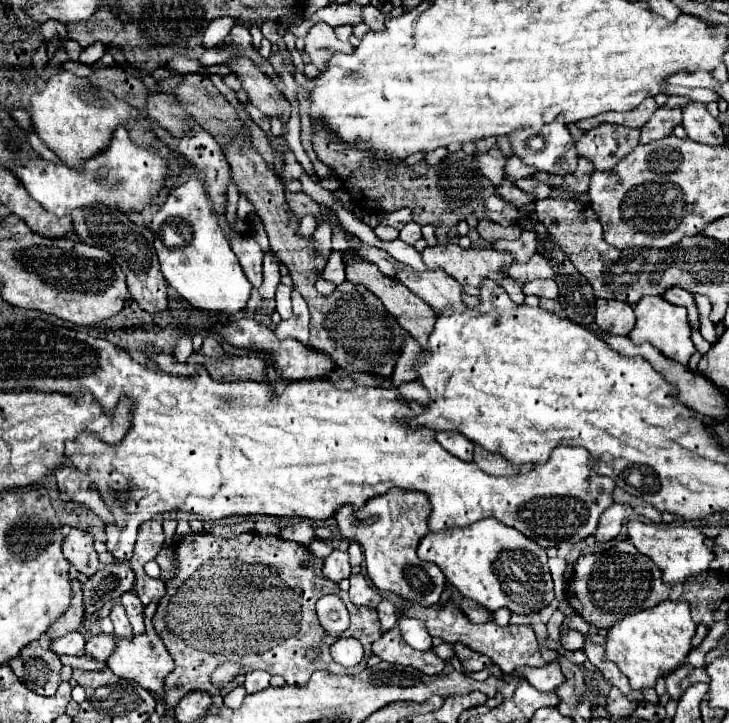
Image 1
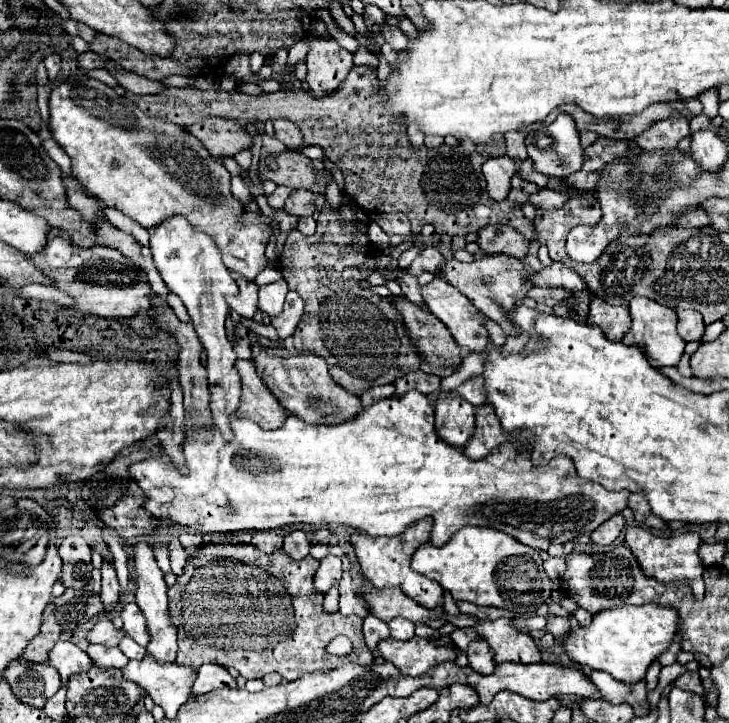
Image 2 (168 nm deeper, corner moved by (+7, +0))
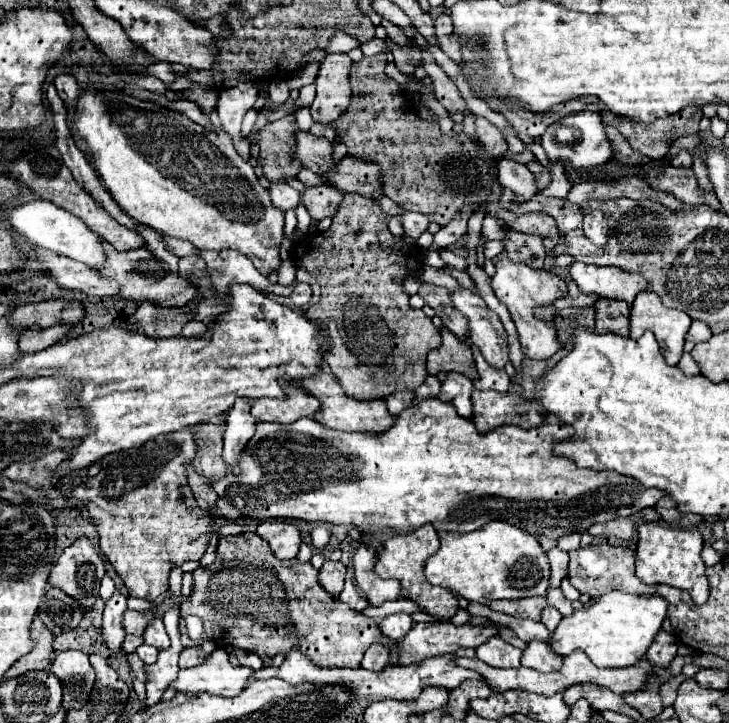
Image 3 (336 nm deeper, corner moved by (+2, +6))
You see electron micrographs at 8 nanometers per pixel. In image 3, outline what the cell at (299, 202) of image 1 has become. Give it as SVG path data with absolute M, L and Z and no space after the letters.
M328 184L306 188L304 194L302 194L302 204L306 206L308 214L314 220L334 216L334 210L340 206L340 202L342 202L342 192L334 190Z

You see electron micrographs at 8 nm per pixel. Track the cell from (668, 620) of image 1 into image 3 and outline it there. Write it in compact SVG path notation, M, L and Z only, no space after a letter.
M610 592L574 610L572 616L562 618L552 636L552 650L568 656L574 650L584 650L586 656L600 668L624 668L638 664L648 652L654 636L660 632L668 614L668 602L662 596L634 596L624 592Z

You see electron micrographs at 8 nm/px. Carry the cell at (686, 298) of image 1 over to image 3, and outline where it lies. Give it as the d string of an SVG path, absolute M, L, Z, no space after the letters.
M692 320L692 326L690 326L688 334L686 334L686 340L692 340L692 342L698 344L698 342L706 342L710 336L712 336L712 332L710 332L710 328L708 328L706 322Z

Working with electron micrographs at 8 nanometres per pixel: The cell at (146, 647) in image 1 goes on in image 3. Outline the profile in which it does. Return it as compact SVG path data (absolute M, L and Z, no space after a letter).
M216 648L208 662L192 668L182 668L178 678L170 684L178 694L198 696L198 694L216 694L216 696L236 696L246 686L252 670L246 666L232 666L228 654L222 648Z

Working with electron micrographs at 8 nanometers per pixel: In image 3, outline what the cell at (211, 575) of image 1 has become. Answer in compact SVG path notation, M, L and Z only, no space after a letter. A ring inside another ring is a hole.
M222 540L216 552L216 560L206 566L206 568L196 568L192 572L194 578L194 588L192 594L186 596L186 600L180 604L180 634L182 634L182 644L184 646L200 646L204 640L212 640L214 644L220 642L220 646L234 646L252 654L258 654L260 658L274 658L276 654L290 654L290 648L300 648L300 652L310 658L310 662L314 662L316 666L322 668L358 668L362 662L364 652L370 648L370 644L382 640L380 628L376 626L376 622L368 616L364 616L362 612L354 612L352 608L348 608L348 604L334 600L320 584L318 584L318 570L306 562L298 562L296 560L278 560L270 550L266 556L262 556L260 560L250 560L248 564L238 564L234 562L232 568L226 568L226 542ZM284 568L296 568L294 580L292 580L292 588L288 588L280 576L278 570ZM186 616L198 616L204 622L204 638L202 640L190 640L188 632L186 632Z

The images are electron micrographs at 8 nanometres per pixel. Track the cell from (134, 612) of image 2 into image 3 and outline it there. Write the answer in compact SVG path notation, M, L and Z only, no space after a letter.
M156 616L156 618L150 620L150 624L144 630L144 642L150 644L150 646L156 646L156 648L168 648L170 646L170 638L164 630L162 618Z

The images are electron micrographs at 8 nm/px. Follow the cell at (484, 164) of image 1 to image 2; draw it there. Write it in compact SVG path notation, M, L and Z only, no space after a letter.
M507 156L489 158L483 164L483 174L487 180L487 192L493 200L501 202L507 198L511 190L511 178L515 176L515 162Z

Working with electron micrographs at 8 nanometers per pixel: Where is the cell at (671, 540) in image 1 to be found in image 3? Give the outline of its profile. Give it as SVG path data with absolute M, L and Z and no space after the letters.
M640 524L636 528L638 532L638 544L636 544L636 576L646 582L646 584L668 584L676 588L684 588L692 594L694 604L704 604L708 600L708 580L706 580L706 566L700 558L702 552L702 534L698 530L680 530L680 528L670 528L664 524Z

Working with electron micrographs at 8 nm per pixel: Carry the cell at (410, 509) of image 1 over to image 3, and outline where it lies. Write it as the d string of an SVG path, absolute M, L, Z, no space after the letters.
M424 524L422 528L410 532L410 534L398 534L394 538L390 538L388 542L384 542L382 552L378 554L376 560L376 574L380 578L396 578L402 584L402 594L414 602L418 602L420 606L426 608L428 614L442 618L442 620L450 620L456 610L458 610L458 600L456 594L450 594L450 590L442 588L442 586L432 586L430 582L426 582L424 576L424 562L430 554L434 554L438 550L440 542L438 542L438 534L432 528L432 524Z

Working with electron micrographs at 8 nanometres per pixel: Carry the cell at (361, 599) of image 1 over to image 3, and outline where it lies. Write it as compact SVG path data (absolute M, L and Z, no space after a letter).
M346 580L346 584L344 584L344 590L340 592L340 596L338 596L342 602L346 602L352 610L356 610L356 612L362 612L366 606L368 606L368 602L362 598L362 594L358 592L358 588L356 588L356 584L352 582L352 580Z

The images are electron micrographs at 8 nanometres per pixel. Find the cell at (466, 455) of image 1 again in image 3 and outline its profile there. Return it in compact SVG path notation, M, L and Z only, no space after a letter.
M448 372L448 378L442 382L442 392L440 398L444 402L450 402L456 406L458 414L462 418L472 420L472 380L458 374L458 372Z

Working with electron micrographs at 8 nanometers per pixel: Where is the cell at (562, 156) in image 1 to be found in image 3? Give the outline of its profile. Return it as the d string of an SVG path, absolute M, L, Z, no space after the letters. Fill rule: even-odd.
M592 110L572 112L572 114L562 116L556 124L552 124L552 126L542 134L542 142L540 142L540 144L542 144L542 148L544 148L544 152L548 154L550 160L564 160L564 162L568 162L572 168L590 168L590 166L596 166L596 164L604 164L604 162L608 162L608 160L614 156L614 152L612 152L612 148L610 148L610 142L608 142L606 134L604 134L604 124L602 124L602 120L600 120L600 114L598 114L598 112L592 112ZM556 126L558 126L558 128L562 128L562 126L572 128L572 130L576 132L576 140L566 142L566 144L560 144L560 142L556 140L556 136L554 136Z

